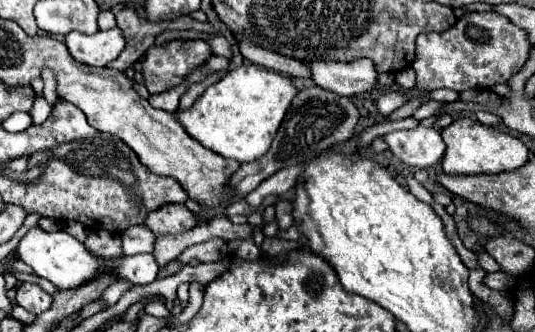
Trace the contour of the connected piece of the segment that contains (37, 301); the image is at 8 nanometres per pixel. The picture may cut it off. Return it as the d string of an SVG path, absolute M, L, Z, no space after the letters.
M23 283L17 289L17 305L21 305L23 309L27 309L33 315L43 313L45 309L49 309L51 305L51 295L45 293L39 285L35 283Z

